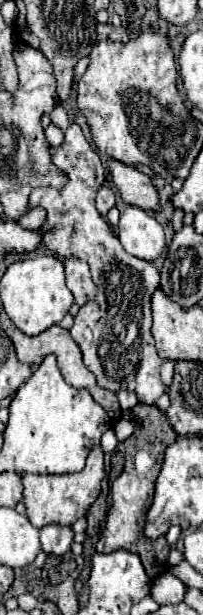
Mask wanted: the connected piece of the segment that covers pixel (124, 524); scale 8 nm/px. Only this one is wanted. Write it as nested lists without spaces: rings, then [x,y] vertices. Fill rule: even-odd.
[[[137,403],[133,407],[131,421],[135,425],[133,435],[119,443],[119,451],[125,455],[125,467],[123,473],[111,483],[111,509],[107,513],[107,523],[101,531],[101,537],[97,541],[97,551],[99,553],[111,553],[115,549],[127,549],[131,553],[139,553],[143,567],[151,579],[155,579],[159,573],[167,571],[167,557],[169,557],[169,545],[165,537],[161,539],[147,539],[143,535],[145,527],[145,515],[147,509],[151,507],[153,493],[155,493],[155,477],[159,475],[161,463],[163,463],[163,453],[169,443],[177,439],[175,431],[171,429],[165,413],[161,413],[153,405],[143,405]]]

